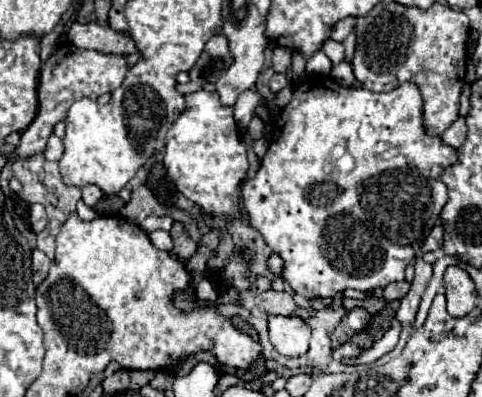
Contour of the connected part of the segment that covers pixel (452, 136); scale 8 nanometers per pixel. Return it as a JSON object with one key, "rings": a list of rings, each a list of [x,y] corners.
{"rings":[[[458,117],[444,133],[442,133],[442,141],[450,147],[460,147],[462,141],[466,139],[466,121],[462,117]]]}

